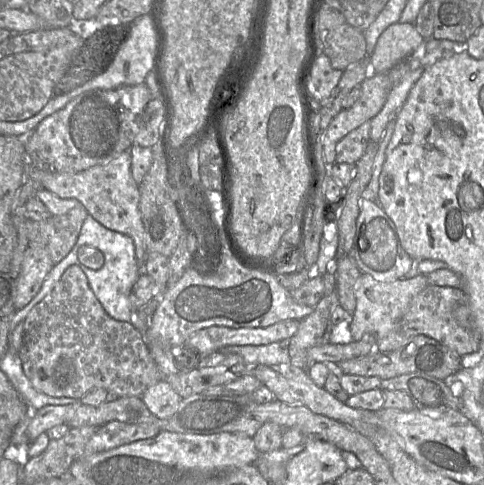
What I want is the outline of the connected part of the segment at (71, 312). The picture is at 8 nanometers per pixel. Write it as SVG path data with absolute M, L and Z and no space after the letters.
M78 265L68 267L53 290L34 306L25 318L19 357L25 375L37 391L50 397L77 400L93 388L103 388L118 398L142 397L150 386L162 379L168 382L181 398L187 398L201 394L210 387L233 382L239 377L232 370L221 374L208 374L203 368L164 377L158 370L141 331L131 322L115 320L106 313Z

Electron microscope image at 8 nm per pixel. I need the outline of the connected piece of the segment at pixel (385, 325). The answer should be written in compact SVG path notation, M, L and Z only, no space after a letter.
M362 273L355 283L356 307L350 321L352 339L359 341L365 334L374 335L376 339L384 337L400 321L413 297L427 285L427 277L423 274L418 274L413 278L381 282L371 275Z

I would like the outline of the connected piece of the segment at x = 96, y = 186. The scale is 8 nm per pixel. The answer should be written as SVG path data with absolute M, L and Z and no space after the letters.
M124 151L109 163L104 165L95 165L78 173L62 173L50 171L50 169L40 169L34 166L27 166L27 157L25 164L26 177L38 181L42 188L53 192L61 198L77 199L95 220L106 228L129 236L135 246L135 256L139 263L141 272L147 256L147 250L144 240L144 226L139 209L140 191L139 185L133 179L131 173L131 154L130 151Z

